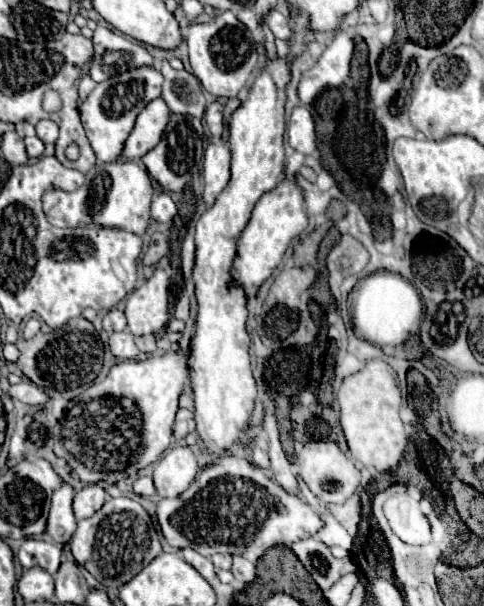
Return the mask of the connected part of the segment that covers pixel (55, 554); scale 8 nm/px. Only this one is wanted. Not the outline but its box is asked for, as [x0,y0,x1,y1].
[19,538,61,574]

